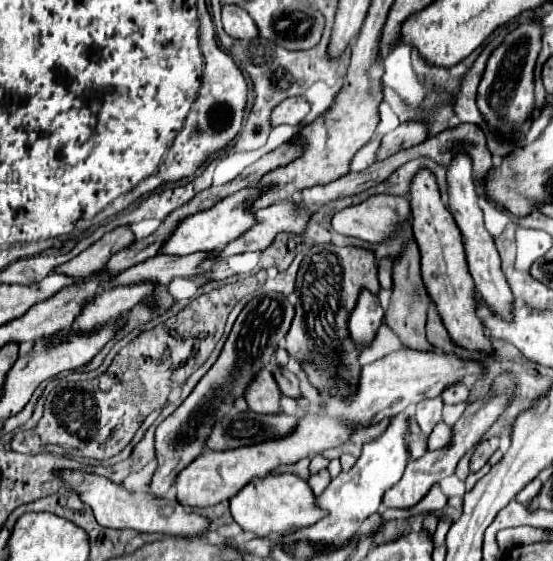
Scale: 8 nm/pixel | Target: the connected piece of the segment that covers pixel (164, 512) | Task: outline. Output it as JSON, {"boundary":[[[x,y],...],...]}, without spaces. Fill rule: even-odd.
{"boundary":[[[66,470],[60,474],[60,478],[66,482],[70,490],[80,494],[82,502],[86,502],[92,508],[100,526],[106,526],[112,530],[132,528],[136,532],[158,532],[166,536],[200,536],[208,530],[206,518],[194,512],[184,512],[184,508],[178,506],[178,502],[172,498],[154,498],[150,494],[130,494],[124,490],[124,486],[114,484],[108,478],[86,474],[86,472]]]}

